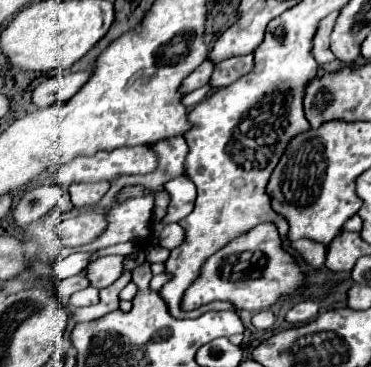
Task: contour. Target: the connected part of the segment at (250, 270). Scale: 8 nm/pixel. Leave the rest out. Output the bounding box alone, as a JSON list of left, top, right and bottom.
[181,222,309,312]

